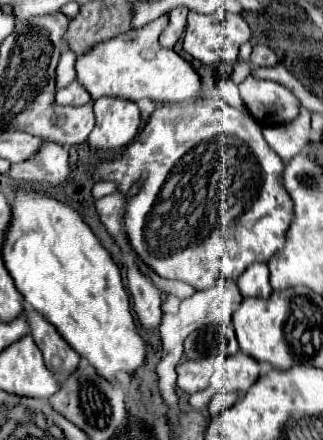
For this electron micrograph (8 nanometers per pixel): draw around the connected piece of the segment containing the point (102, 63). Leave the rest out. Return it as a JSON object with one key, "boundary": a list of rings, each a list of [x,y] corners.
{"boundary":[[[166,16],[144,26],[142,30],[130,30],[118,38],[100,42],[88,54],[76,60],[76,78],[90,92],[92,100],[102,96],[116,96],[126,100],[154,100],[160,104],[178,104],[204,98],[202,82],[190,62],[178,56],[174,50],[166,50],[158,44],[158,36],[166,26]]]}

